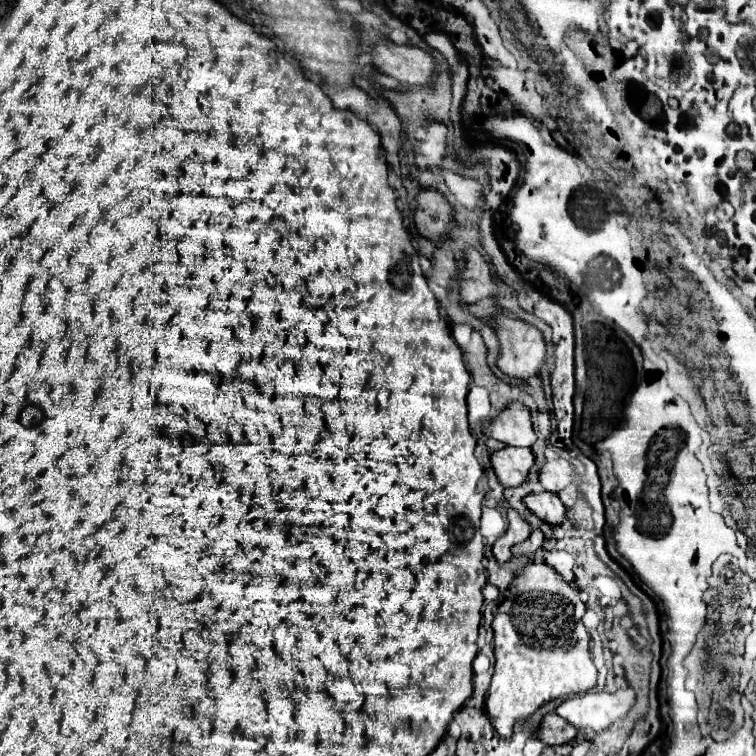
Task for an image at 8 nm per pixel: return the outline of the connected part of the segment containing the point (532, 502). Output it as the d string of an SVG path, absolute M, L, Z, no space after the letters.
M540 491L540 493L528 493L524 499L524 505L542 521L550 525L560 525L566 517L566 507L562 505L560 497L550 491Z

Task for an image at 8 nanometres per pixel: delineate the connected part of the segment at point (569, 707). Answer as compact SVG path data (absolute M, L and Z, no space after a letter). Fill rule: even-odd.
M630 687L612 693L598 691L562 701L554 713L566 719L576 729L594 729L596 733L608 729L616 719L624 717L634 705L634 691Z

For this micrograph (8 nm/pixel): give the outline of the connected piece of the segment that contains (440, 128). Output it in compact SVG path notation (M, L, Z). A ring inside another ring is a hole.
M428 121L426 137L414 147L416 165L428 167L428 165L440 165L444 159L444 147L446 147L446 127L438 121Z

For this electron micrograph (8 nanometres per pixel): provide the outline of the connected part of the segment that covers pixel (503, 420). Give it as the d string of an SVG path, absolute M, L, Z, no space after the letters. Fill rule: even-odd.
M510 401L504 411L500 411L488 429L488 435L516 447L530 447L536 441L536 433L530 423L530 411L522 401Z

